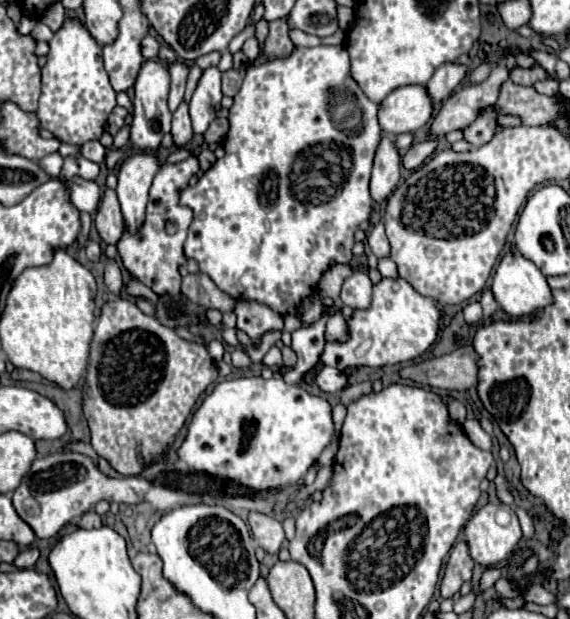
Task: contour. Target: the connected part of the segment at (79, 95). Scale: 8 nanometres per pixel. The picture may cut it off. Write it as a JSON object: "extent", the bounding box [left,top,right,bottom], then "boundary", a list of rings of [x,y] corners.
{"extent":[37,21,115,145],"boundary":[[[65,21],[65,25],[53,35],[49,45],[51,49],[47,53],[47,63],[43,67],[43,89],[39,97],[39,109],[37,109],[37,119],[39,119],[41,129],[51,131],[55,139],[59,139],[61,143],[69,143],[69,145],[83,145],[87,141],[99,139],[105,131],[107,117],[111,109],[115,107],[115,91],[103,67],[103,55],[101,55],[99,43],[91,37],[91,33],[83,27],[83,23]]]}

